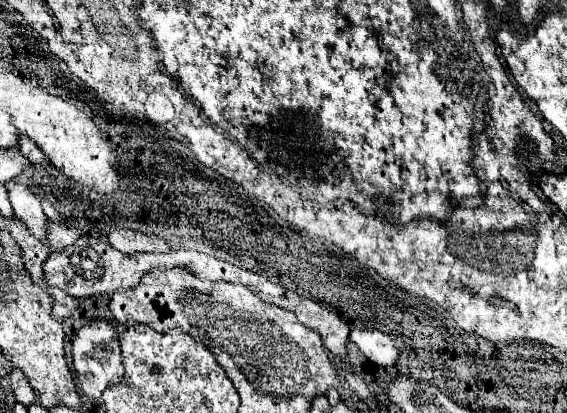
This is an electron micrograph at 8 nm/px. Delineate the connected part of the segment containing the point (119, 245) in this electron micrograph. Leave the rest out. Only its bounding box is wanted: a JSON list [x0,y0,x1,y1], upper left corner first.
[109,230,169,254]

